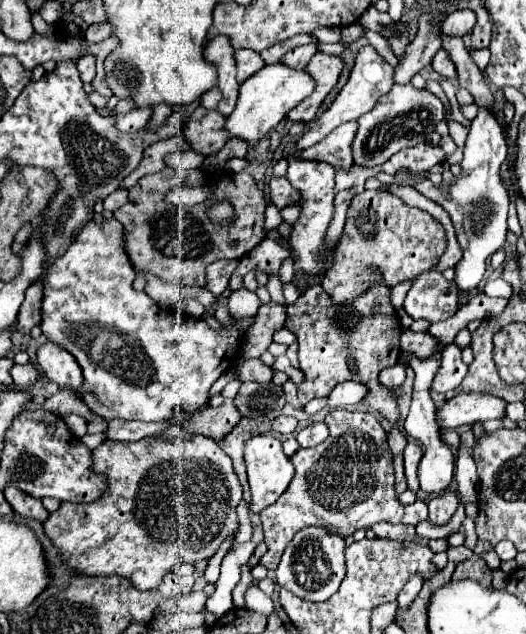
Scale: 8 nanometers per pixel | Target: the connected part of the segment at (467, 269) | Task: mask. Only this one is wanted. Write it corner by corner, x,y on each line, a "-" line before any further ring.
479,108
479,114
473,120
465,140
465,154
463,160
459,162
461,174
447,188
443,184
433,184
431,180
419,180
419,174
417,176
407,176
407,172
397,174
399,180
415,182
415,188
423,196
437,202
451,216
457,240
463,250
463,260
455,268
457,270
455,282
461,292
469,292
481,282
485,274
485,260
491,254
495,254
507,240
509,192
499,178
499,168
505,162
505,158
507,158
507,144
503,138
501,124
497,122
497,116
493,112
485,112
485,108

